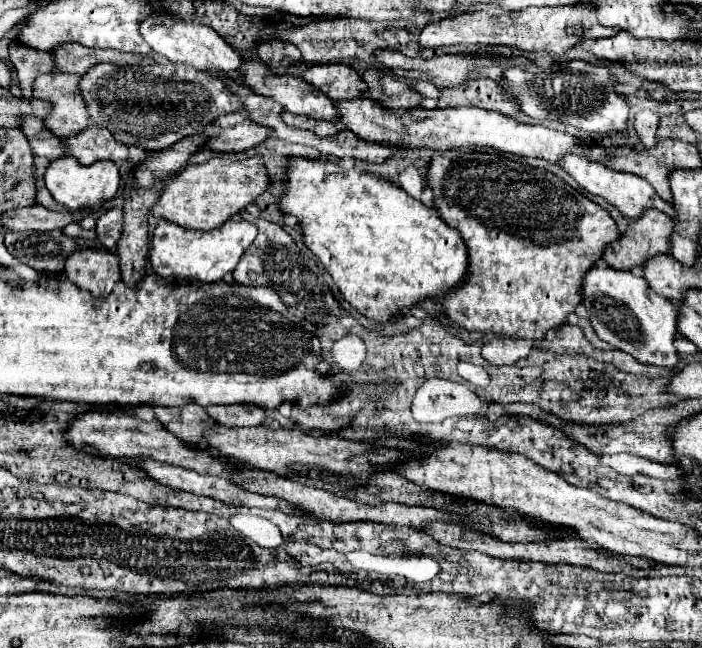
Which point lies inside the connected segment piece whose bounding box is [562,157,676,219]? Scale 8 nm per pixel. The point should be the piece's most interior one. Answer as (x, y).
(630, 195)

